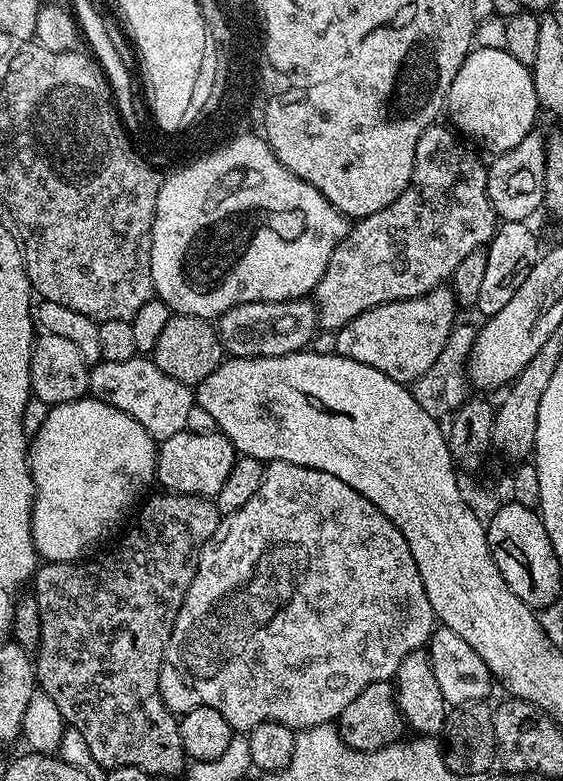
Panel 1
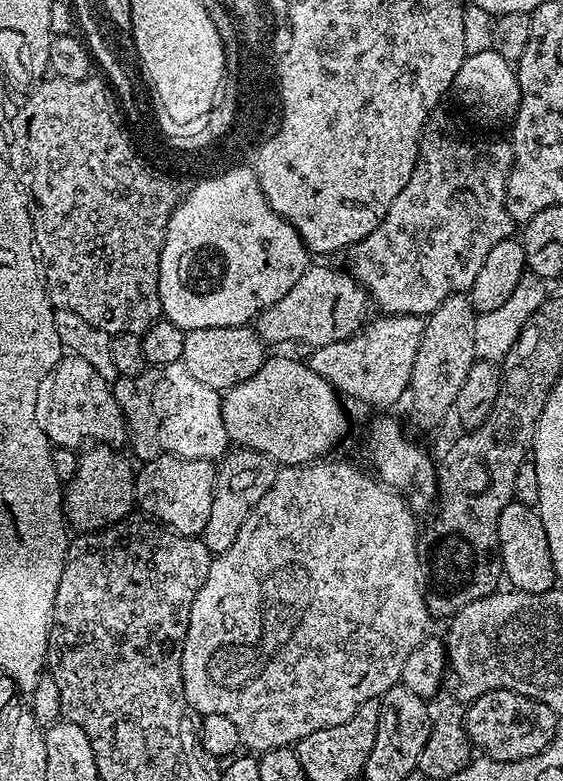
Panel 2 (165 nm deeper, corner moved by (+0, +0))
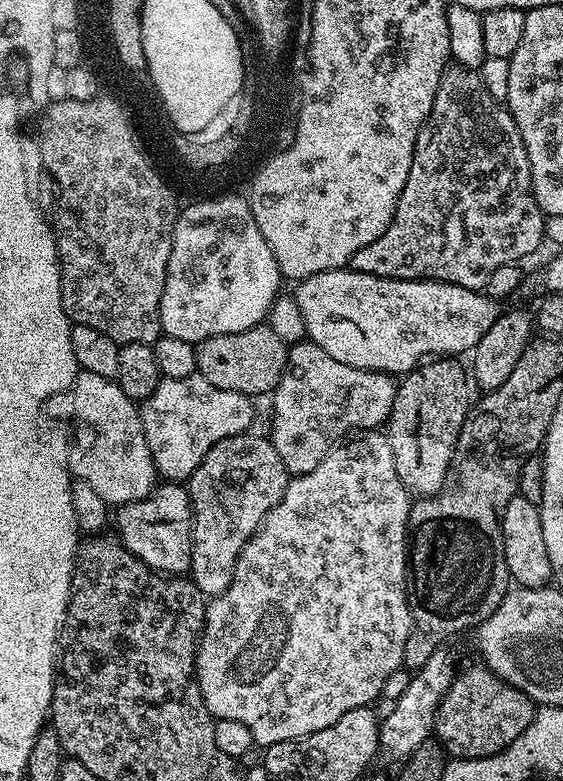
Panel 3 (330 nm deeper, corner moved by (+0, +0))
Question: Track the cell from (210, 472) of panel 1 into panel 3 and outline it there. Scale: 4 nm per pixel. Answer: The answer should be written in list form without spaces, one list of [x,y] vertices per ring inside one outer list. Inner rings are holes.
[[[161,483],[146,499],[119,505],[114,512],[114,526],[115,522],[114,532],[120,543],[153,572],[180,578],[191,569],[192,503],[183,483]]]

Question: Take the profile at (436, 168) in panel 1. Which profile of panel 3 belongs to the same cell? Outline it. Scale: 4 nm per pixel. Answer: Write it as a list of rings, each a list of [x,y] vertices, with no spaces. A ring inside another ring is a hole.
[[[453,63],[445,68],[442,74],[442,82],[438,82],[438,94],[434,94],[434,106],[428,115],[416,139],[414,158],[410,166],[410,174],[406,178],[406,186],[398,198],[398,206],[394,210],[394,218],[390,226],[370,246],[362,246],[358,254],[352,256],[351,271],[362,274],[374,274],[382,278],[394,278],[395,280],[441,280],[447,284],[457,284],[463,288],[483,289],[487,285],[490,274],[498,270],[498,266],[516,264],[523,256],[528,256],[540,243],[545,243],[544,212],[538,206],[538,202],[532,193],[532,179],[530,178],[530,158],[526,158],[526,146],[522,142],[522,134],[518,134],[518,126],[514,118],[508,112],[507,107],[501,101],[495,100],[486,90],[486,86],[480,81],[479,71],[471,68],[463,68],[458,63]]]

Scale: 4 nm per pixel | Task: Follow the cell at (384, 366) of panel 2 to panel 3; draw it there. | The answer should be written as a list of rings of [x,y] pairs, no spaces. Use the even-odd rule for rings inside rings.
[[[305,338],[300,343],[291,345],[282,378],[270,396],[273,412],[270,439],[274,450],[278,450],[278,458],[282,458],[289,477],[310,474],[314,466],[318,466],[318,462],[322,462],[322,458],[326,458],[326,454],[349,434],[357,430],[379,429],[387,421],[394,406],[396,386],[397,381],[386,372],[367,372],[330,358],[330,354],[326,354],[326,350],[322,350],[322,346],[313,340]]]

